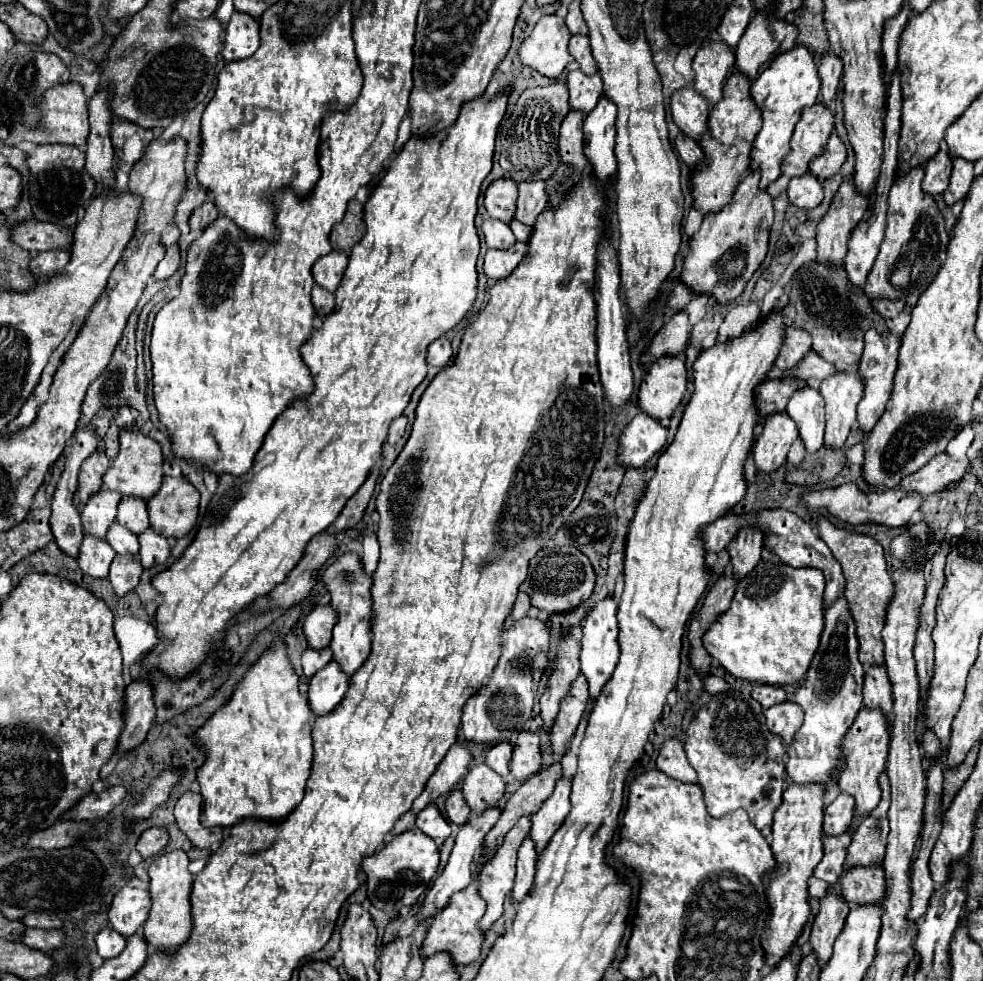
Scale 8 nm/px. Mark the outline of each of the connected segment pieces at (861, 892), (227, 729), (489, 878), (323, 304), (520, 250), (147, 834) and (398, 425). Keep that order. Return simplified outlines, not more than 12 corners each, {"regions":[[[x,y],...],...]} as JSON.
{"regions":[[[849,868],[841,894],[849,904],[883,902],[885,872]],[[285,644],[195,732],[203,824],[281,822],[313,762]],[[521,818],[479,872],[487,904],[479,928],[489,932],[513,890],[515,860],[529,818]],[[313,288],[311,302],[319,316],[331,314],[335,296]],[[525,242],[487,250],[485,274],[507,278],[527,254]],[[149,828],[137,850],[143,858],[157,856],[169,842],[167,828]],[[407,416],[391,422],[387,442],[395,442],[407,430]]]}

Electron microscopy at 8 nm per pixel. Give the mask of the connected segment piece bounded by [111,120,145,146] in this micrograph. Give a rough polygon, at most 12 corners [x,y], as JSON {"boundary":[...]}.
{"boundary":[[127,120],[111,122],[113,146],[123,144],[127,136],[141,134],[145,130],[129,124]]}

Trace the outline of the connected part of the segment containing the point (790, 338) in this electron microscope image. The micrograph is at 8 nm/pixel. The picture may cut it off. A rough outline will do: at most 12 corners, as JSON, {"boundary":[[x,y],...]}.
{"boundary":[[787,324],[775,360],[781,370],[793,368],[809,350],[811,336]]}

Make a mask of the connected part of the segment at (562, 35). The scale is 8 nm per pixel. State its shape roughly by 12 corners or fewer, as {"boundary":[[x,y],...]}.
{"boundary":[[543,16],[519,60],[555,80],[573,62],[563,18]]}

